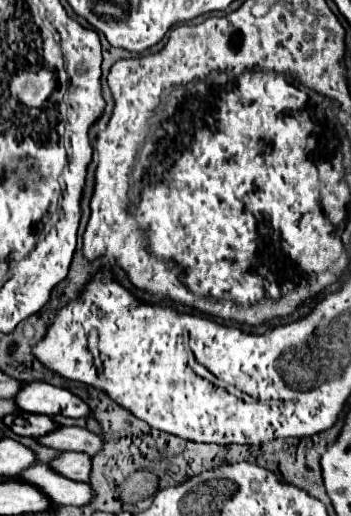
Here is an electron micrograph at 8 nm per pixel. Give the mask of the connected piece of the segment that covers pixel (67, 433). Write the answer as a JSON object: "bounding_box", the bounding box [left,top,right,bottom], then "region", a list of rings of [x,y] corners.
{"bounding_box":[37,427,101,455],"region":[[[59,427],[53,433],[37,437],[37,443],[57,451],[77,451],[87,455],[95,455],[97,451],[101,451],[101,437],[81,427]]]}

